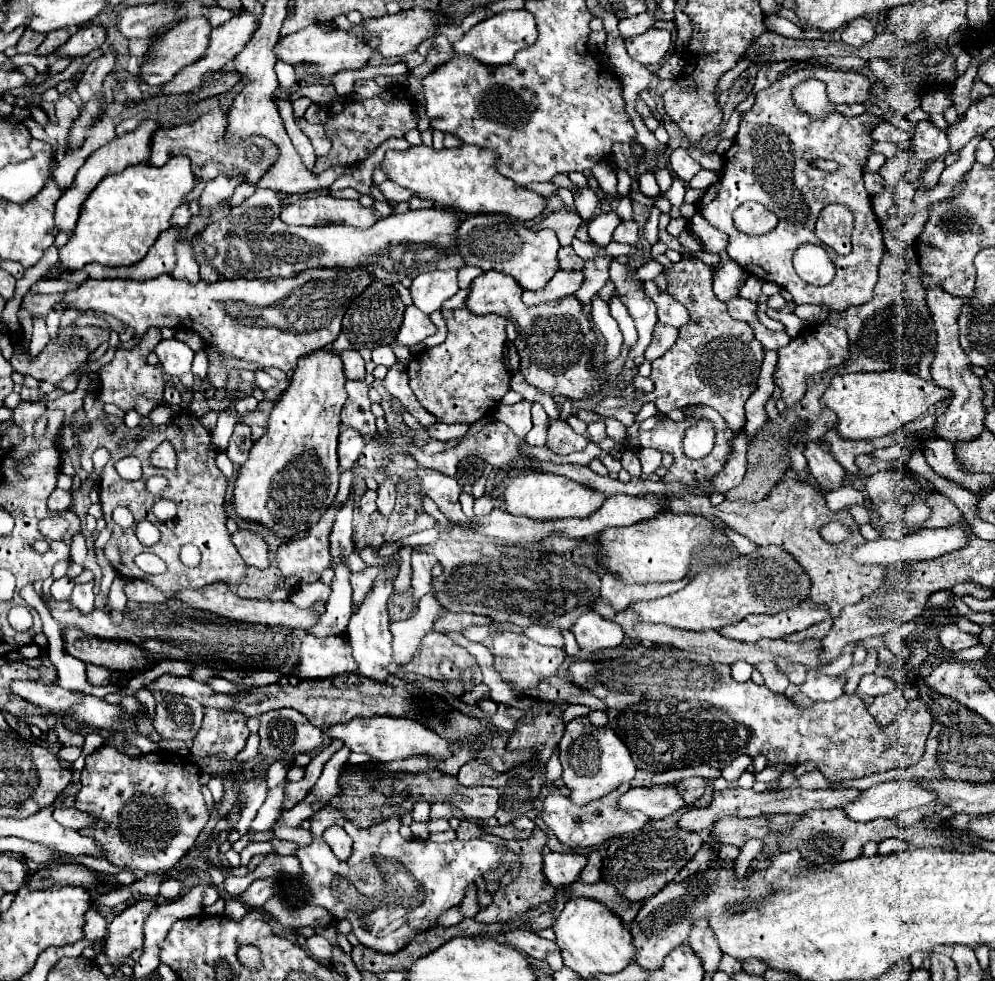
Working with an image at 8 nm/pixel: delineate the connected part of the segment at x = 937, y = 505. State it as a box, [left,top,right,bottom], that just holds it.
[923,494,963,528]

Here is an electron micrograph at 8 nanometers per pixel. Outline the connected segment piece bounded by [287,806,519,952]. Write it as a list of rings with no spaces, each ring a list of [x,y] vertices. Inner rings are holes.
[[[321,808],[319,812],[315,812],[311,816],[311,834],[313,834],[313,844],[299,848],[297,850],[297,858],[301,860],[303,866],[303,874],[293,880],[287,890],[289,894],[303,898],[305,902],[313,902],[319,904],[323,908],[329,910],[329,914],[333,914],[337,920],[347,918],[353,924],[355,936],[363,946],[369,946],[377,952],[397,952],[401,950],[417,932],[425,932],[427,928],[431,928],[437,920],[437,916],[441,916],[443,912],[447,912],[449,908],[461,904],[463,896],[465,896],[465,888],[469,882],[475,882],[479,878],[483,878],[485,872],[493,872],[497,870],[503,862],[509,866],[509,870],[513,872],[513,878],[519,874],[519,856],[511,850],[507,850],[505,846],[495,846],[491,842],[485,840],[469,840],[469,842],[461,842],[461,840],[453,840],[453,842],[433,842],[433,840],[405,840],[399,836],[399,826],[397,826],[397,818],[389,818],[381,824],[375,824],[371,828],[355,828],[353,824],[349,824],[349,820],[341,818],[341,814],[335,808]],[[327,826],[341,826],[345,828],[345,832],[353,838],[353,854],[349,860],[339,860],[329,844],[323,840],[323,832]]]

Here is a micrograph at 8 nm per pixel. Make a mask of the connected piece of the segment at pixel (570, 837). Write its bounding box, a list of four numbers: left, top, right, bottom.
[543,784,651,848]

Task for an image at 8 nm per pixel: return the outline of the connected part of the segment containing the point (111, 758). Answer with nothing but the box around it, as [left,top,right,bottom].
[75,744,209,874]

